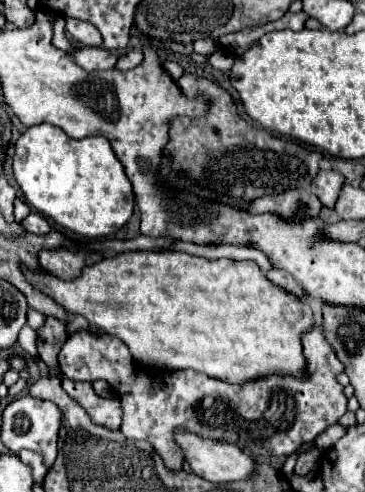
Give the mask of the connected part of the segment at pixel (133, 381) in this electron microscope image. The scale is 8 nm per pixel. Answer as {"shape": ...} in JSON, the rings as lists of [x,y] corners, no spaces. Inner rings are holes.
{"shape":[[[313,327],[303,337],[303,345],[307,345],[305,357],[309,365],[309,379],[305,381],[271,375],[255,383],[231,385],[193,369],[153,375],[151,371],[135,369],[133,357],[121,339],[91,335],[89,329],[81,329],[65,341],[59,351],[59,367],[63,375],[73,381],[105,379],[117,391],[123,405],[121,433],[131,441],[151,443],[165,467],[177,471],[181,469],[183,455],[173,443],[175,427],[185,427],[207,439],[237,443],[239,447],[255,443],[271,449],[277,457],[287,457],[295,453],[301,443],[313,441],[327,427],[335,425],[347,411],[347,397],[343,395],[343,385],[337,381],[343,373],[343,365],[319,327]],[[325,355],[331,355],[331,359]]]}

